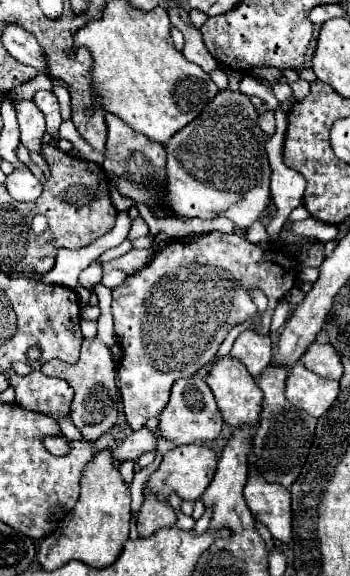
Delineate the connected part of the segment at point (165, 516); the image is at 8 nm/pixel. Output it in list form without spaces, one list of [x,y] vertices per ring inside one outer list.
[[[146,494],[136,526],[140,538],[148,538],[160,528],[176,526],[176,512],[170,508],[168,502],[158,502],[152,494]]]

